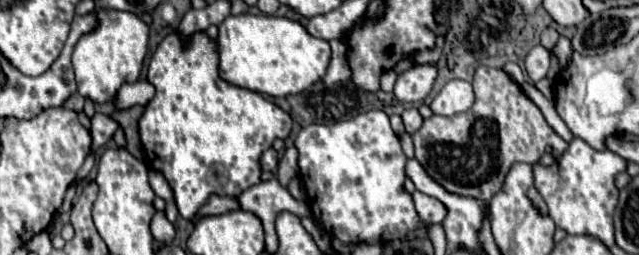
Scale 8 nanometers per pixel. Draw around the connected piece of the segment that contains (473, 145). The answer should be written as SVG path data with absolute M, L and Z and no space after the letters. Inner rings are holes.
M478 67L474 73L474 105L460 115L424 119L424 125L412 135L418 163L448 193L474 197L488 209L490 199L504 189L504 181L514 163L536 165L546 147L552 147L555 158L568 148L568 143L546 123L542 111L526 97L522 87L502 69Z

